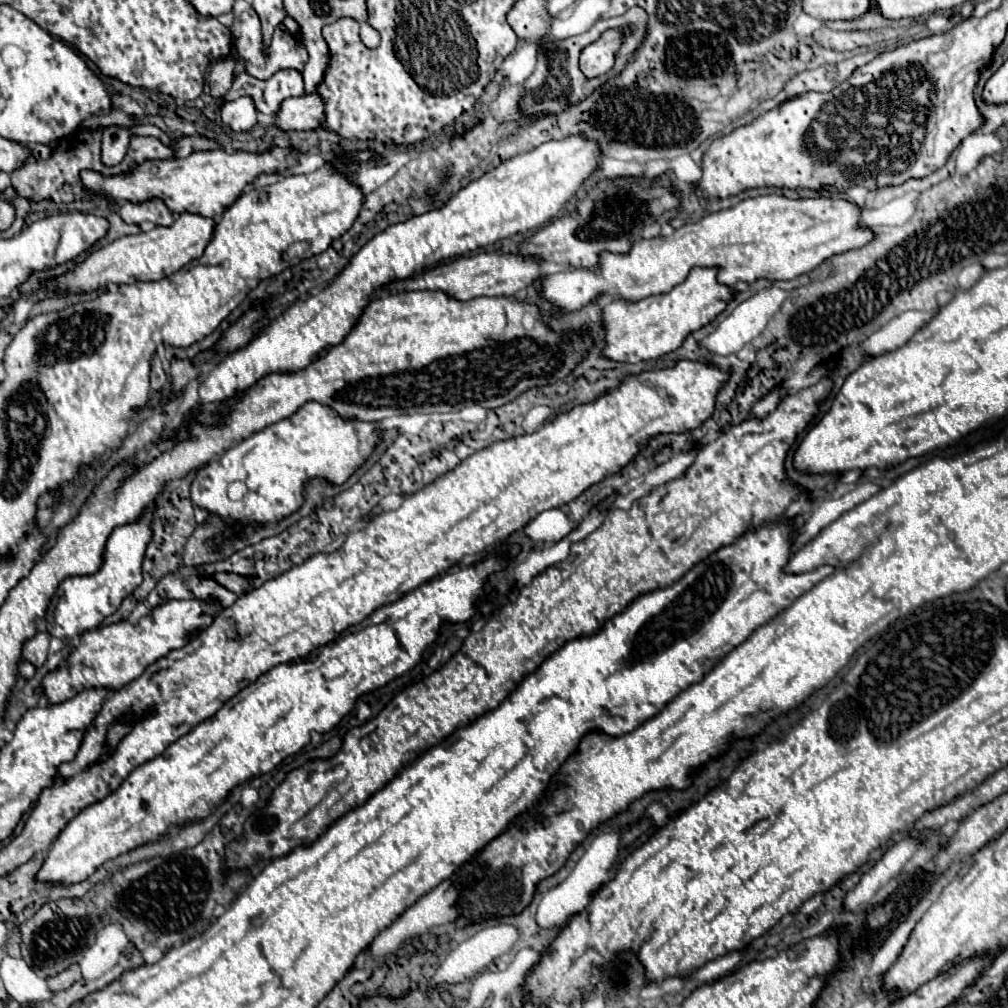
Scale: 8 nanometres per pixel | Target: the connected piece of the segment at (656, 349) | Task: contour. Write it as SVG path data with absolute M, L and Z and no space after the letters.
M693 267L689 277L665 295L653 295L637 303L617 299L603 307L601 315L605 329L603 357L619 363L639 363L667 355L679 349L689 333L711 323L727 307L731 297L733 291L717 281L717 269Z

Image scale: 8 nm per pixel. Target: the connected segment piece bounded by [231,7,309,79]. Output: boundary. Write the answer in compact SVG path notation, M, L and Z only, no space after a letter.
M252 7L233 19L231 33L233 33L233 49L231 49L231 55L235 55L237 59L241 59L245 63L245 71L249 75L257 77L257 79L269 79L273 73L277 73L281 69L289 69L289 67L291 69L297 69L297 71L303 71L303 67L305 67L305 63L309 59L307 49L285 27L277 27L275 29L273 39L269 43L269 51L265 53L263 51L263 35L261 35L260 19Z

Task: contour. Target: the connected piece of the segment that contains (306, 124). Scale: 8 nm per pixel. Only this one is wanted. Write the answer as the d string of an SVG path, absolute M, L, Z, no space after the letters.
M317 91L301 97L289 97L275 115L275 125L285 131L315 131L325 123L325 103Z

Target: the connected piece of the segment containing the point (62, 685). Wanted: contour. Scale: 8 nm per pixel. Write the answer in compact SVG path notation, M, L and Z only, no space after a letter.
M165 601L163 605L155 607L149 615L145 615L137 625L131 625L127 621L119 621L113 625L105 625L93 631L85 631L79 637L79 645L73 649L73 653L67 657L67 663L49 671L43 681L43 697L47 703L63 703L71 697L75 697L83 689L109 689L117 691L141 677L141 673L155 663L157 659L165 657L173 649L181 649L189 635L197 635L203 629L207 629L213 623L215 613L219 613L221 607L213 601Z

